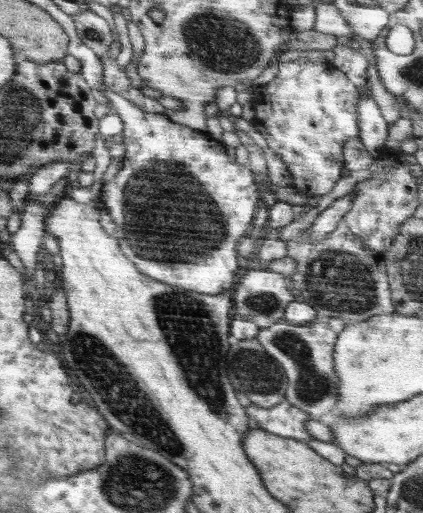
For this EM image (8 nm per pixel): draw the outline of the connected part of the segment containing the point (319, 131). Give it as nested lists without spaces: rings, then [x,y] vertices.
[[[305,60],[279,62],[271,82],[258,91],[255,102],[255,129],[288,166],[298,194],[323,196],[333,190],[343,169],[343,143],[360,135],[357,86],[331,63]]]

